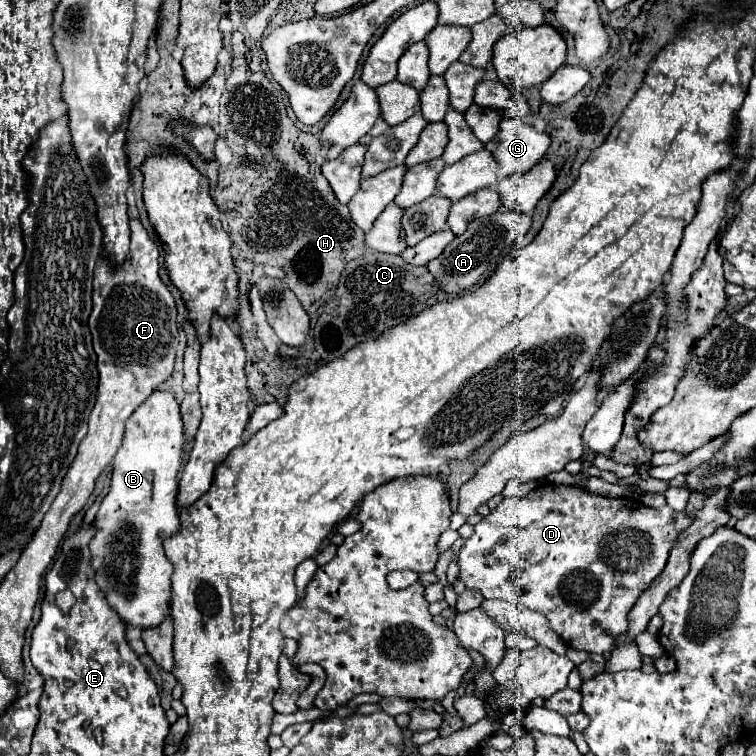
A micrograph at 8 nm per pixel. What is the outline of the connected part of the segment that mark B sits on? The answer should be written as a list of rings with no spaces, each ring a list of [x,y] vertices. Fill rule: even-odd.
[[[155,391],[127,421],[123,443],[113,459],[111,489],[101,503],[97,513],[97,535],[91,541],[91,567],[97,573],[97,583],[109,605],[121,615],[127,625],[157,627],[167,617],[167,607],[171,601],[171,573],[173,567],[165,557],[163,543],[179,529],[179,509],[175,505],[177,497],[177,473],[181,467],[181,455],[185,447],[183,421],[177,399],[167,391]]]

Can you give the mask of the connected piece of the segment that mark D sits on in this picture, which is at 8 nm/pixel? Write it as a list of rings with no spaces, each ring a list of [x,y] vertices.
[[[545,483],[525,497],[505,497],[473,527],[473,535],[457,555],[459,577],[467,589],[481,591],[485,599],[503,599],[543,613],[569,647],[603,655],[615,649],[619,635],[625,635],[631,607],[663,571],[673,541],[689,525],[691,517],[685,511],[675,513],[669,505],[649,509],[633,498],[609,499],[577,487]]]

